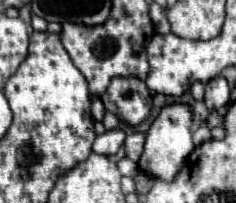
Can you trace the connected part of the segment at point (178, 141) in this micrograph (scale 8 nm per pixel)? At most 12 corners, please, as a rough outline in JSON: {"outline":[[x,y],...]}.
{"outline":[[188,104],[164,106],[142,172],[172,180],[194,150]]}

